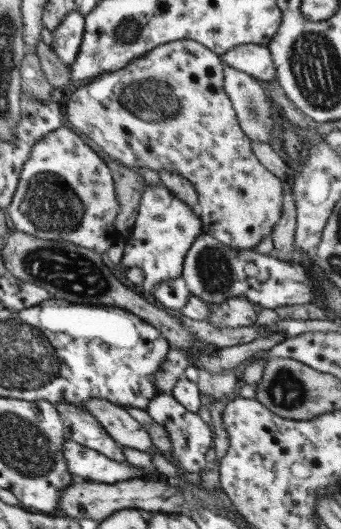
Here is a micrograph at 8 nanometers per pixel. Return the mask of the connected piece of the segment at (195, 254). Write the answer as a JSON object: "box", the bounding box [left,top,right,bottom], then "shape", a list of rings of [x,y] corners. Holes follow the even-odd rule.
{"box":[181,232,317,309],"shape":[[[205,232],[200,233],[198,238],[192,243],[188,254],[184,258],[184,262],[181,278],[185,280],[188,291],[208,305],[218,305],[227,299],[239,297],[250,302],[250,305],[276,309],[281,306],[312,304],[314,297],[317,295],[316,292],[314,293],[314,287],[316,286],[312,283],[314,278],[308,276],[308,270],[300,262],[284,262],[284,260],[278,260],[273,253],[265,255],[259,253],[256,249],[236,250]],[[248,260],[252,260],[258,266],[258,276],[256,278],[250,278],[244,271],[244,265]]]}

